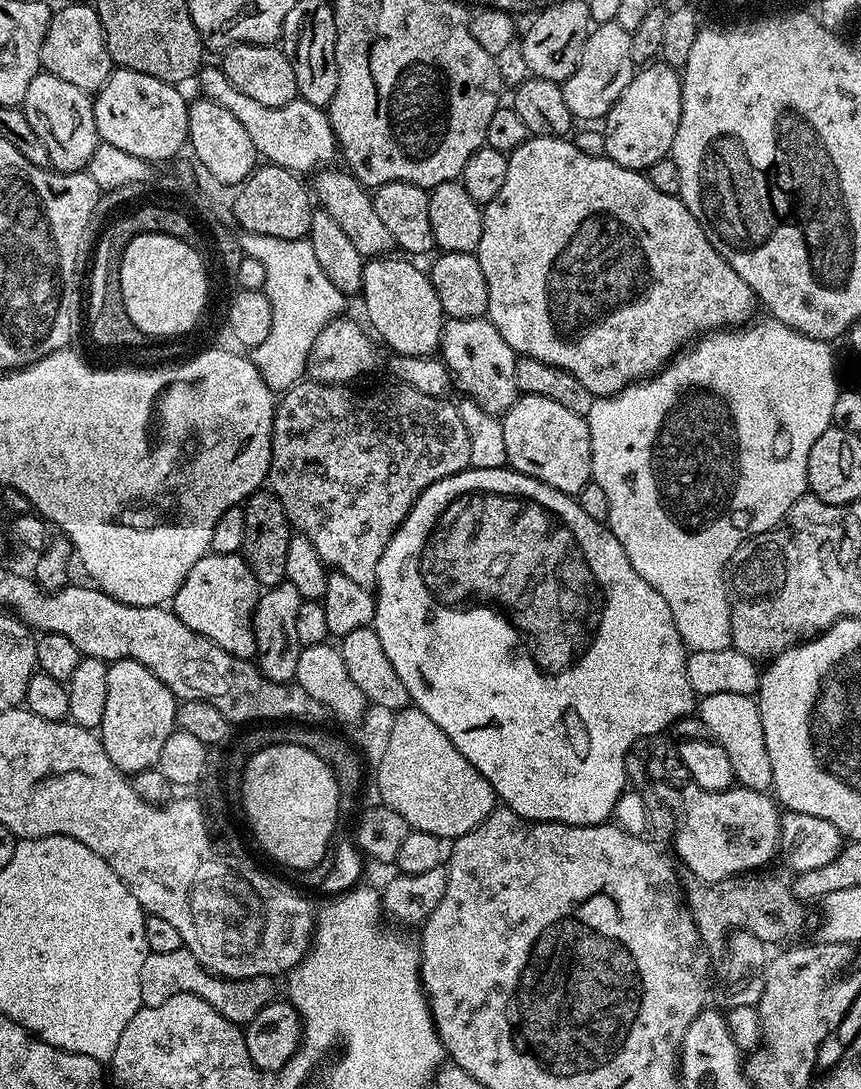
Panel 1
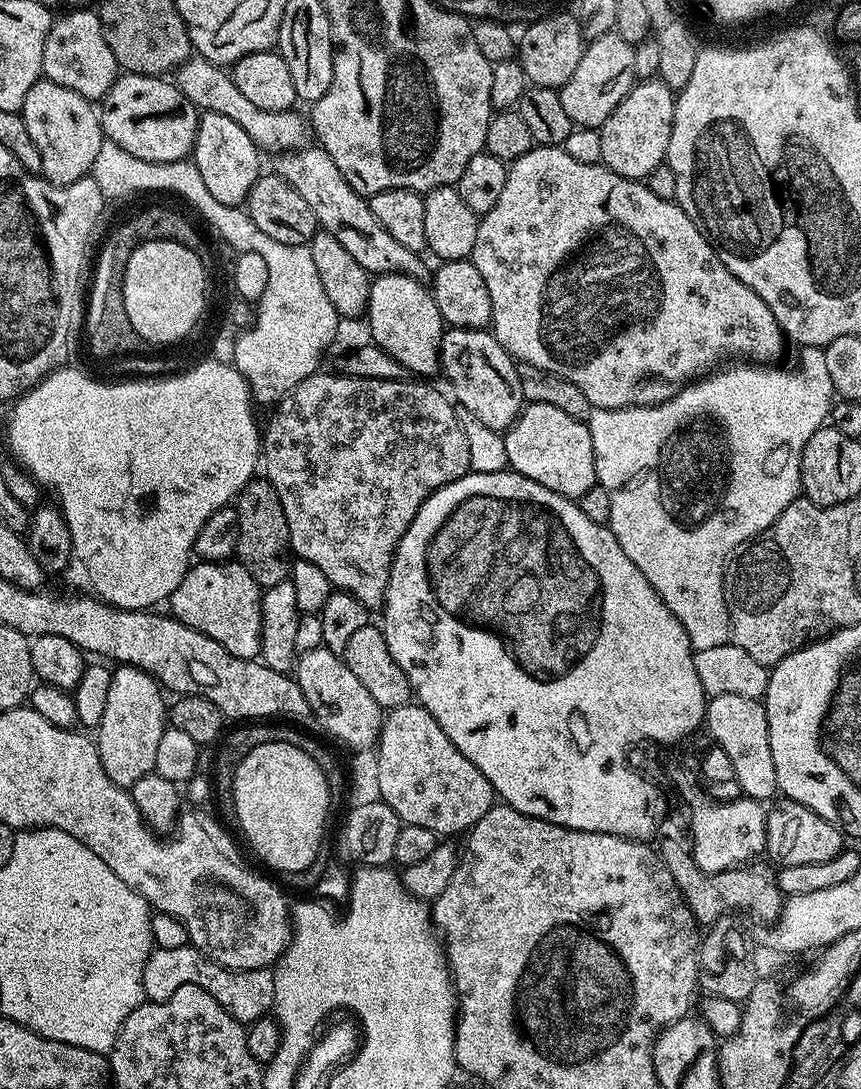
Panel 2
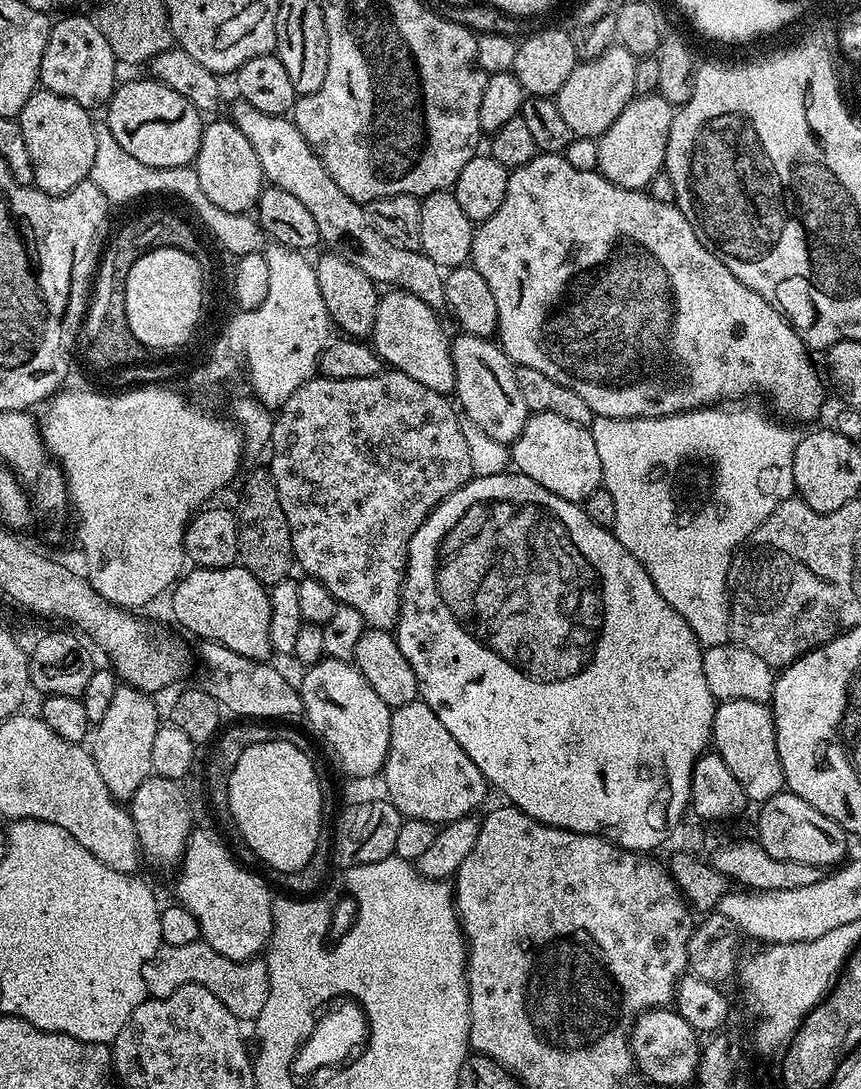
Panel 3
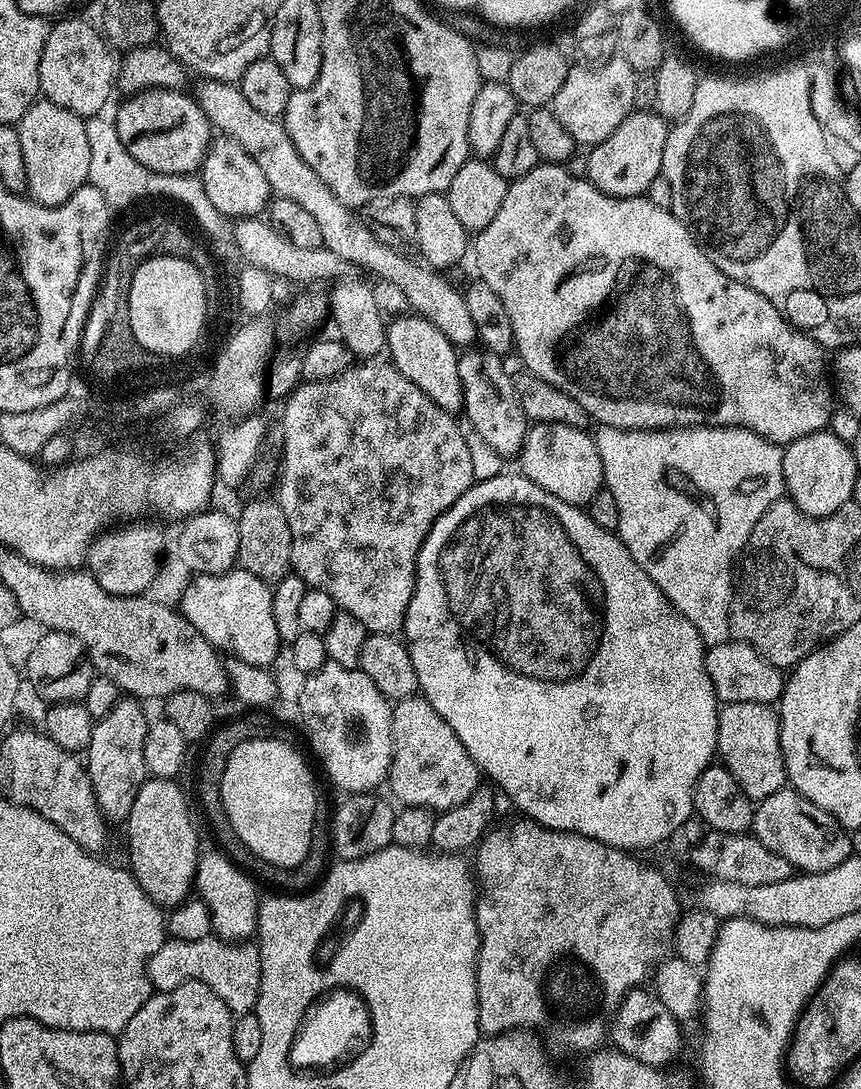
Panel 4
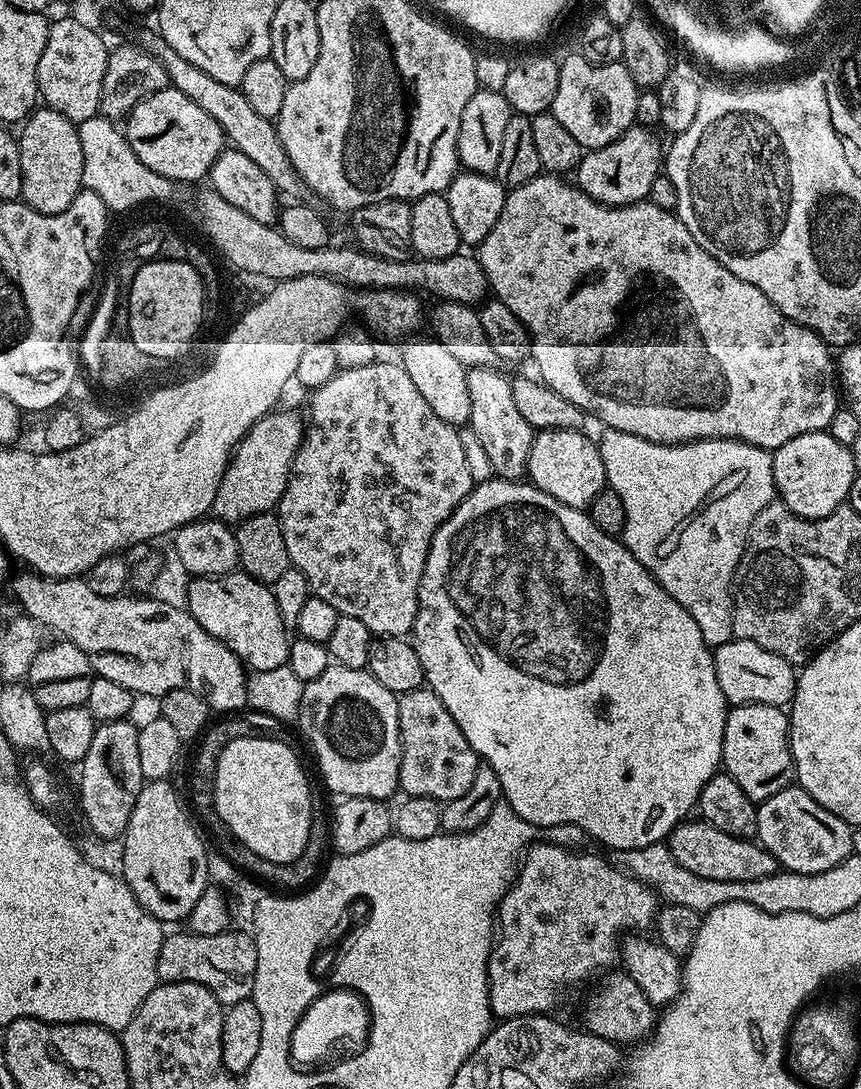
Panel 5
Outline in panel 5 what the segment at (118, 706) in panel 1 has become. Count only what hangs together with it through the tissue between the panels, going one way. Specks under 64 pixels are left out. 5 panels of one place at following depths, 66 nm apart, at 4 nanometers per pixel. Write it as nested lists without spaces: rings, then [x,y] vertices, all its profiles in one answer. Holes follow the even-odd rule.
[[[125,718],[122,720],[109,720],[101,723],[96,729],[94,738],[90,742],[90,750],[86,750],[80,768],[80,808],[84,811],[84,820],[88,823],[88,828],[100,840],[116,840],[119,841],[124,835],[126,826],[130,822],[130,810],[134,810],[134,802],[138,798],[138,794],[144,789],[146,783],[144,775],[142,774],[142,766],[138,766],[138,734],[140,733],[139,727],[134,723],[131,724],[131,719]]]

